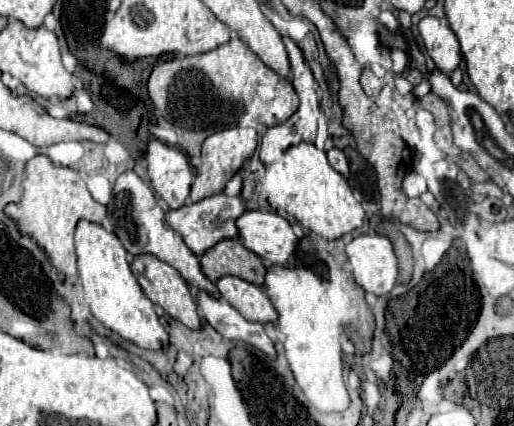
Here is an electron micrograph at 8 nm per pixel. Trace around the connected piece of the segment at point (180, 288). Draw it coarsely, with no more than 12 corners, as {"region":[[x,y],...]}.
{"region":[[150,253],[130,263],[134,277],[172,319],[200,327],[182,275]]}

